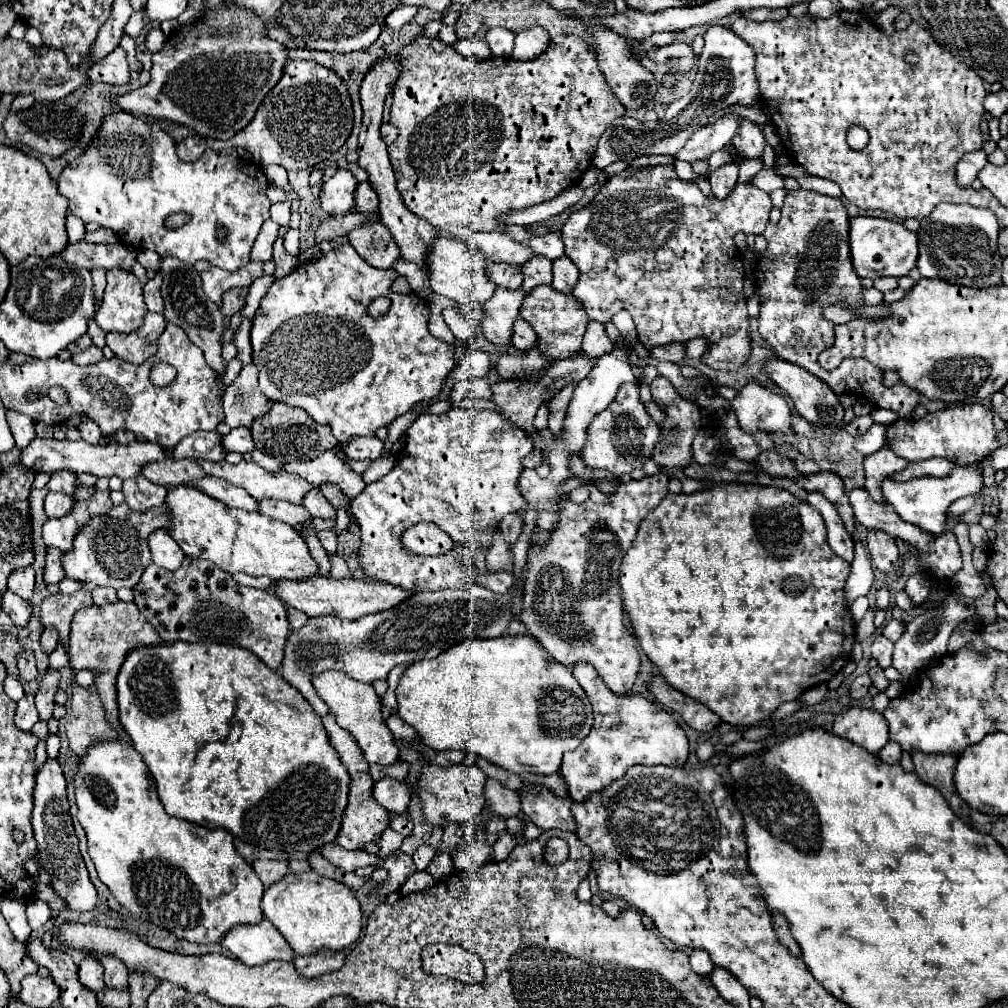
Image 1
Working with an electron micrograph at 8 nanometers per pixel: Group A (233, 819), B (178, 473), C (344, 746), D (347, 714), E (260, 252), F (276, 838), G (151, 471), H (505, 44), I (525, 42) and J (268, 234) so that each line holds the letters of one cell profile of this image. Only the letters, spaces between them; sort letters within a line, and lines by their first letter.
A F
B G
C
D
E J
H
I

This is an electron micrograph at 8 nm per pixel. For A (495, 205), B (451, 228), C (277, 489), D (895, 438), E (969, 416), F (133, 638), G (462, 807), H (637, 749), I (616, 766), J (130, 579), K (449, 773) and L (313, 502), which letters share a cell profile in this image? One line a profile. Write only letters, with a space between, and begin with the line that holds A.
A B
C
D E
F
G K
H I
J
L

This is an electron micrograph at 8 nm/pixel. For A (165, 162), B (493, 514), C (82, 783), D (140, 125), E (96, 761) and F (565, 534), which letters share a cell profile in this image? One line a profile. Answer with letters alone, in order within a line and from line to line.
A D
B
C E
F

